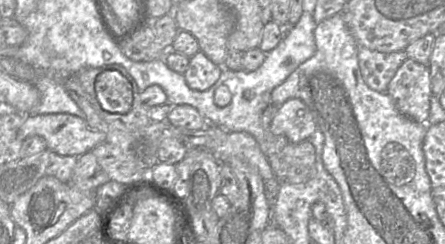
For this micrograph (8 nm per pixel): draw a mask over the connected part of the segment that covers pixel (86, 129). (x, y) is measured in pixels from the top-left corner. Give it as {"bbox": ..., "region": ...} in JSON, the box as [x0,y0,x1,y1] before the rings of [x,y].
{"bbox":[18,113,106,157],"region":[[[67,113],[25,116],[18,139],[24,141],[30,136],[44,138],[50,151],[77,157],[106,139],[105,133],[91,128],[84,118]]]}

